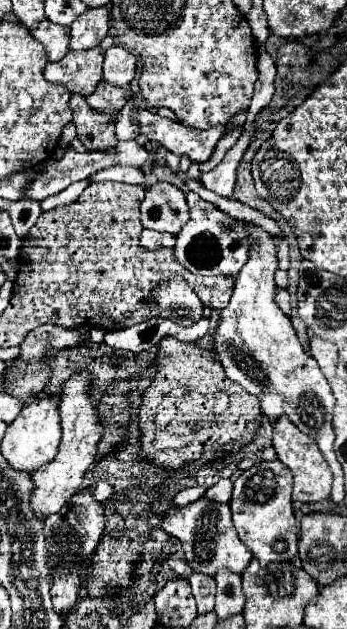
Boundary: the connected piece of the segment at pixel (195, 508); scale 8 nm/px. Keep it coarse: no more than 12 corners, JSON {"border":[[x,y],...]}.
{"border":[[208,496],[170,506],[160,526],[186,562],[212,576],[242,574],[252,552],[230,506]]}

